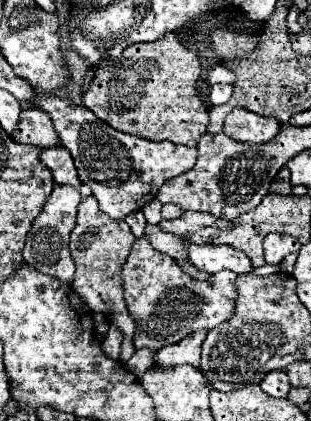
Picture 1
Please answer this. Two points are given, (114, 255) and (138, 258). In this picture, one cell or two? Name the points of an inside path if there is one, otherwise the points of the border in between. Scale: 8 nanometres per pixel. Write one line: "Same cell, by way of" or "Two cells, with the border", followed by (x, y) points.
Two cells, with the border (136, 238), (131, 253), (129, 253), (125, 264), (120, 270), (125, 303), (136, 325), (133, 338)

